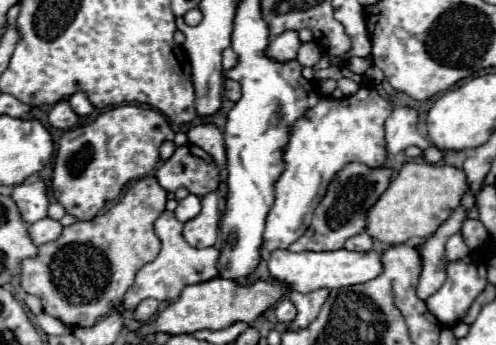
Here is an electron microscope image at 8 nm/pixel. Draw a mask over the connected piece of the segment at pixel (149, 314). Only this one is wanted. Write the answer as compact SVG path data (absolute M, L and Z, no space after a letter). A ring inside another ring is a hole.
M144 299L136 309L134 309L134 319L140 323L148 323L156 317L158 313L158 301L156 299Z

